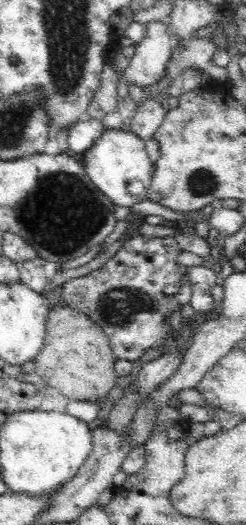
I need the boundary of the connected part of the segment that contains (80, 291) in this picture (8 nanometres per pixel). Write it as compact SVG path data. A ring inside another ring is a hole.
M138 235L130 237L123 242L122 248L114 254L101 268L93 270L89 274L78 278L72 278L62 285L62 304L79 314L86 316L91 322L98 324L102 332L108 337L113 355L116 360L138 361L150 348L161 348L167 340L170 328L166 323L166 317L174 312L181 311L191 305L191 283L188 266L178 262L178 256L183 251L178 246L174 237L150 238ZM165 284L175 285L177 293L167 296L162 292Z

